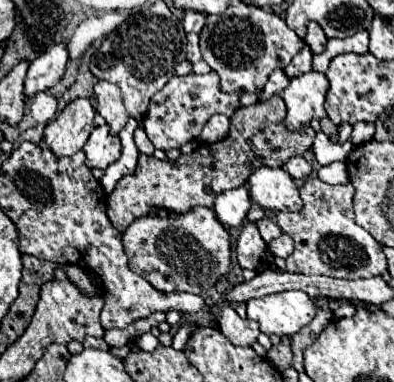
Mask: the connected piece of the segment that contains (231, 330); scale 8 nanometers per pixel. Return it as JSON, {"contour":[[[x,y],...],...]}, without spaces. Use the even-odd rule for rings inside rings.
{"contour":[[[223,307],[219,315],[219,331],[239,347],[251,347],[259,337],[259,325],[249,319],[241,319],[233,307]]]}

